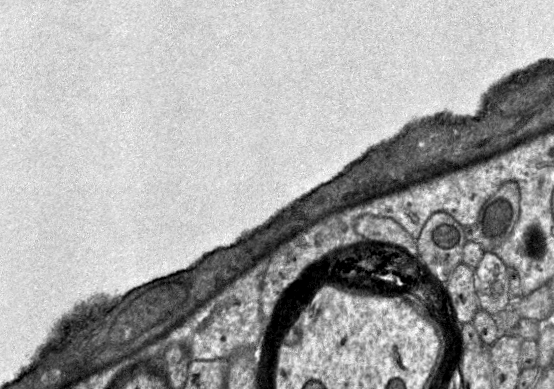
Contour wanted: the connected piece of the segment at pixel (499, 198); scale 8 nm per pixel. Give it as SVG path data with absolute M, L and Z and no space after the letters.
M513 181L506 182L485 203L475 224L464 227L466 240L479 243L484 251L493 251L510 236L519 215L519 187Z

